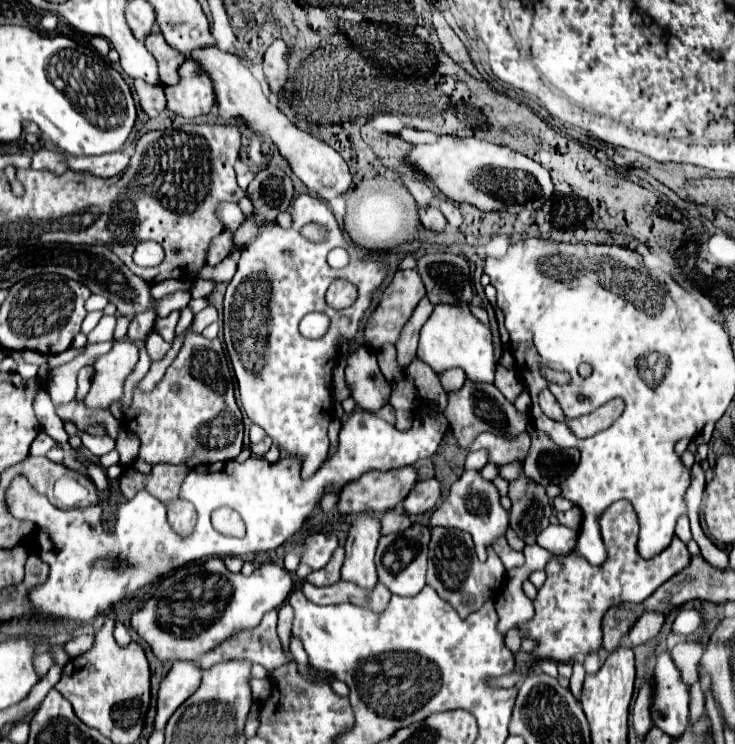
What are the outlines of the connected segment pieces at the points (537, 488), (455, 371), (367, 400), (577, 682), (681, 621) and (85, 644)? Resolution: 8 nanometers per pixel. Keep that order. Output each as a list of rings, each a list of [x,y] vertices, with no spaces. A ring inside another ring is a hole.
[[[526,475],[510,483],[508,497],[512,499],[512,511],[510,511],[510,527],[518,533],[518,537],[524,543],[534,543],[536,535],[548,527],[548,517],[552,515],[552,501],[548,499],[542,485],[530,481]]]
[[[452,368],[442,373],[440,377],[442,377],[442,387],[446,389],[446,393],[458,391],[467,378],[465,372],[460,368]]]
[[[366,345],[352,351],[346,359],[346,385],[356,405],[376,411],[390,399],[392,385],[386,381],[378,367],[376,351],[364,347]]]
[[[574,663],[574,675],[572,675],[572,679],[570,679],[570,691],[572,691],[572,695],[576,697],[576,701],[580,703],[580,693],[582,693],[582,683],[584,683],[584,667],[582,667],[582,663]]]
[[[682,609],[672,625],[672,631],[676,635],[690,635],[692,631],[696,631],[700,627],[700,613],[696,609]]]
[[[80,635],[69,642],[64,646],[65,651],[74,658],[82,653],[88,651],[93,645],[95,637],[93,635]]]

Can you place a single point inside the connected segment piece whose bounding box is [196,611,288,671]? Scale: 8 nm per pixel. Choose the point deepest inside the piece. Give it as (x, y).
(261, 645)

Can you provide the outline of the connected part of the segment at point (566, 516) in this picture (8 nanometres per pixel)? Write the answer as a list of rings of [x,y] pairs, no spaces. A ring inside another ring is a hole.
[[[572,507],[570,511],[558,513],[556,517],[558,517],[558,521],[560,521],[562,525],[566,525],[566,527],[570,527],[570,529],[578,531],[578,527],[580,527],[580,519],[582,519],[582,513],[580,513],[580,509],[578,509],[578,507]]]

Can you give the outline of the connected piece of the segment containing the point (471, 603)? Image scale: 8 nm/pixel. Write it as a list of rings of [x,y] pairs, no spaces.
[[[432,527],[430,533],[432,537],[428,547],[426,581],[442,599],[452,603],[460,617],[468,617],[470,613],[478,611],[488,599],[494,599],[498,595],[504,579],[504,565],[494,551],[488,553],[488,559],[484,563],[478,561],[470,533],[460,533],[460,529],[444,527]]]

